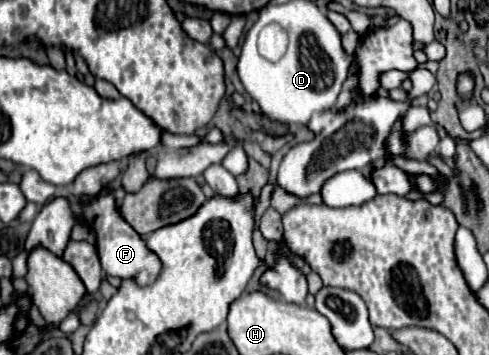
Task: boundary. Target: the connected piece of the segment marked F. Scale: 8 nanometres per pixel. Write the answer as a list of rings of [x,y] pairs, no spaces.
[[[104,189],[100,193],[100,197],[96,197],[96,199],[82,197],[82,201],[88,203],[82,207],[82,217],[92,227],[92,231],[98,235],[98,255],[100,255],[104,273],[120,277],[120,279],[136,279],[140,285],[152,283],[160,273],[160,261],[154,253],[148,251],[146,243],[140,239],[140,235],[120,217],[118,209],[114,207],[112,193],[108,189]]]

